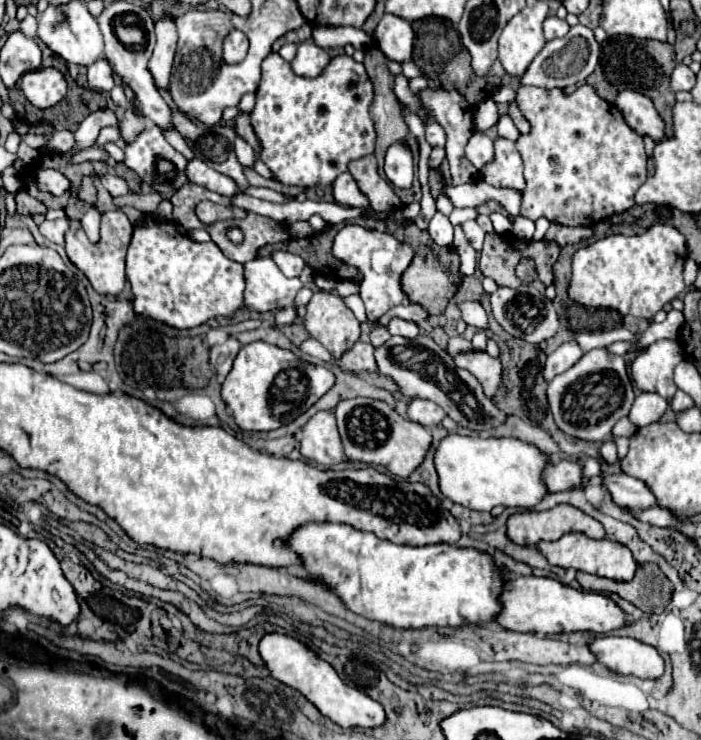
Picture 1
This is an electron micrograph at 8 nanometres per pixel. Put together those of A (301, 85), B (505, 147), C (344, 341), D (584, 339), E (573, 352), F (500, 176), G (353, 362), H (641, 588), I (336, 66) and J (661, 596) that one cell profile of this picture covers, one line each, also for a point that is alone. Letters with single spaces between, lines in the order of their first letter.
A I
B F
C
D
E
G
H J

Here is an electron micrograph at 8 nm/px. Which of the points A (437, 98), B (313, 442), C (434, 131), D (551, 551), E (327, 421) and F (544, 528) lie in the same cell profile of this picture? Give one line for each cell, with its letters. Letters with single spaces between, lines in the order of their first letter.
A
B E
C
D
F

